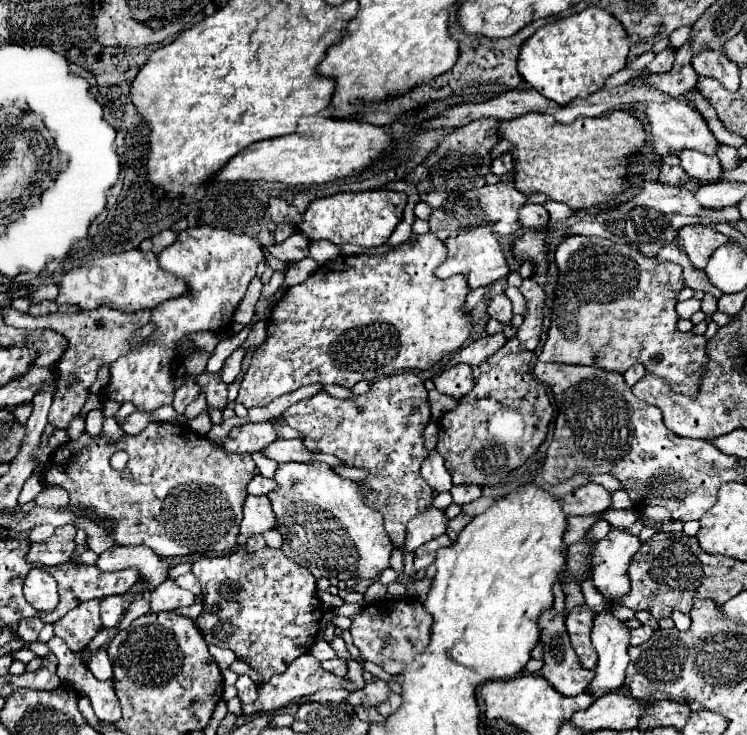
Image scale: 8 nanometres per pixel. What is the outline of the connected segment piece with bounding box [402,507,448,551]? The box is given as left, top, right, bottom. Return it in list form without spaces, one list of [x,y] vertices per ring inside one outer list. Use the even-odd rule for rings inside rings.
[[[430,507],[428,511],[422,511],[422,515],[416,515],[408,523],[408,535],[402,551],[416,551],[420,545],[440,537],[446,533],[448,519],[444,517],[442,509]]]

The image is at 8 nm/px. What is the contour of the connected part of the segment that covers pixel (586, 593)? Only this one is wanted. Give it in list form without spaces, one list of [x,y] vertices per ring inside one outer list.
[[[590,578],[584,579],[581,585],[581,591],[586,605],[595,613],[607,608],[605,598],[594,589],[593,582]]]

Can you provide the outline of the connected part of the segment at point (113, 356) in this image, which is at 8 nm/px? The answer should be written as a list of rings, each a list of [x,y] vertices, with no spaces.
[[[4,307],[4,321],[8,325],[20,329],[52,329],[62,333],[68,341],[68,349],[64,357],[58,361],[58,389],[54,391],[54,403],[50,407],[48,421],[54,423],[56,429],[66,429],[72,417],[76,417],[88,397],[90,385],[96,381],[96,371],[102,365],[116,361],[120,355],[128,353],[132,347],[128,345],[128,337],[144,325],[144,317],[150,317],[150,311],[134,311],[122,313],[110,307],[96,307],[96,309],[82,309],[76,313],[50,313],[42,317],[30,317],[20,313],[12,307]]]

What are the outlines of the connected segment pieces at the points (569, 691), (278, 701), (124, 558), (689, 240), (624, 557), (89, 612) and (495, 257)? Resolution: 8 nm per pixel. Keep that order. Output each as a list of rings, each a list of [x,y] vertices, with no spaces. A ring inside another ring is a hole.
[[[554,609],[546,611],[540,617],[542,627],[542,643],[544,643],[544,667],[540,675],[548,679],[548,683],[566,697],[574,697],[584,693],[590,679],[594,677],[592,671],[582,669],[564,627],[564,615],[554,617]]]
[[[304,653],[298,659],[294,659],[294,663],[290,663],[290,667],[284,673],[278,673],[268,683],[262,683],[258,687],[258,699],[254,703],[250,703],[250,705],[242,705],[242,713],[244,715],[256,715],[256,713],[262,713],[262,711],[272,713],[272,711],[278,711],[278,709],[290,705],[294,699],[314,695],[314,693],[318,693],[322,689],[348,689],[348,691],[354,691],[354,687],[348,683],[348,679],[338,679],[332,673],[322,671],[318,661],[314,659],[314,655]]]
[[[146,545],[108,549],[98,555],[96,567],[102,571],[120,571],[126,567],[134,567],[140,571],[140,577],[146,577],[150,581],[150,589],[158,587],[166,579],[168,571],[168,563]]]
[[[686,225],[678,229],[676,243],[680,245],[682,251],[686,251],[688,259],[696,269],[704,269],[712,251],[726,243],[728,237],[706,227],[706,225]]]
[[[612,527],[612,531],[594,547],[594,585],[608,597],[622,597],[630,591],[626,569],[632,555],[640,549],[640,537],[632,535],[624,527]]]
[[[98,599],[78,605],[74,611],[66,613],[60,621],[54,623],[54,633],[64,639],[70,651],[84,649],[100,629],[102,629],[102,621],[100,621]]]
[[[492,225],[476,227],[470,231],[456,231],[446,239],[446,247],[448,247],[448,259],[436,269],[436,277],[440,277],[440,279],[448,279],[456,273],[462,273],[462,275],[468,275],[470,289],[476,289],[482,285],[490,285],[510,273],[508,259],[504,257],[502,245],[498,243],[496,235],[494,235]]]

